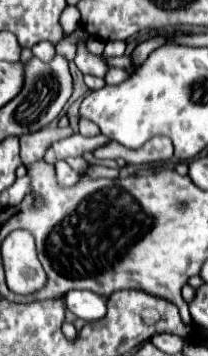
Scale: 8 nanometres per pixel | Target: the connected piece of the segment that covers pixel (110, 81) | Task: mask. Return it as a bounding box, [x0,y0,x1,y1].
[105,68,129,85]

